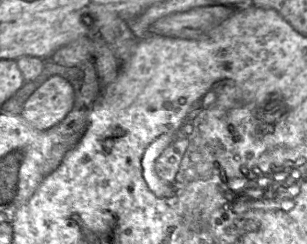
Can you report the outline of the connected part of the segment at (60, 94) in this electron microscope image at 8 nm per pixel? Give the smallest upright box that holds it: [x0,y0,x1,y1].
[22,75,74,131]

